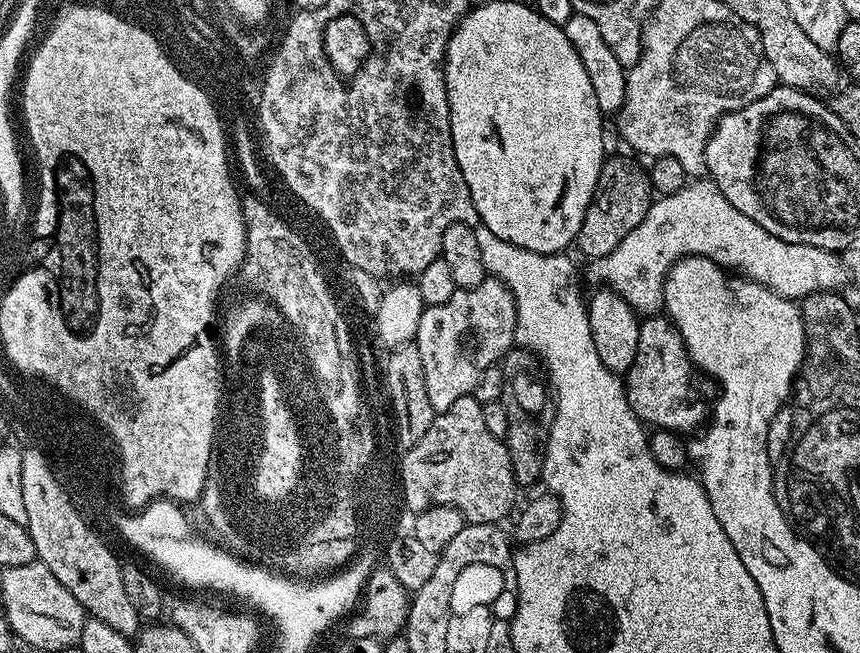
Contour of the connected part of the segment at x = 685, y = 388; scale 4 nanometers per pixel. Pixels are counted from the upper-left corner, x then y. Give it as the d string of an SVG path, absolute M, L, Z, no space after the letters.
M652 314L640 320L638 354L626 374L624 394L641 422L656 424L652 426L660 430L681 430L698 423L703 416L705 419L710 412L707 383L688 359L684 340L667 315Z

